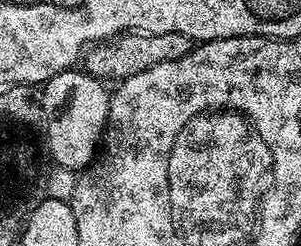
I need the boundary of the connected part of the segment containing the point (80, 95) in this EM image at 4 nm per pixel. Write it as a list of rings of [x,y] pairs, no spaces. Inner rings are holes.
[[[79,67],[53,75],[41,86],[47,151],[58,168],[82,171],[96,160],[107,128],[111,93],[104,82]]]

